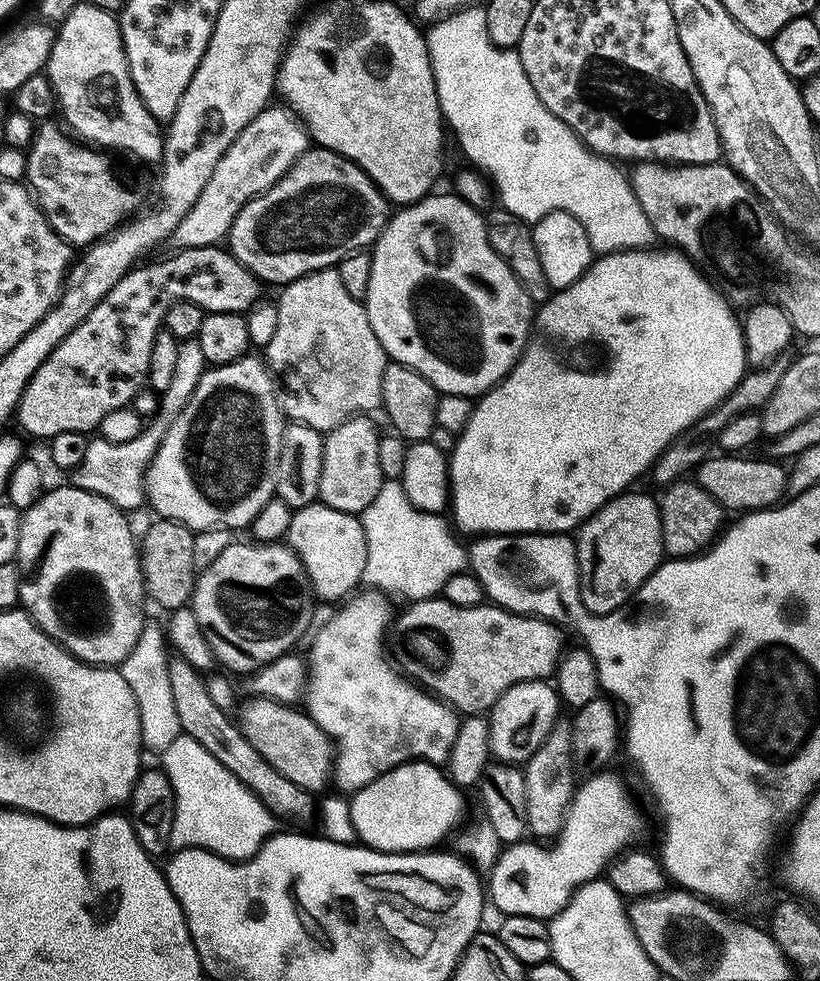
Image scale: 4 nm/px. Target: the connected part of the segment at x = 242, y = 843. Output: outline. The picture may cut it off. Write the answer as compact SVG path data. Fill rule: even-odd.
M182 734L163 752L162 760L163 771L176 792L173 849L203 848L224 860L243 862L251 860L266 841L277 835L277 817L194 738Z

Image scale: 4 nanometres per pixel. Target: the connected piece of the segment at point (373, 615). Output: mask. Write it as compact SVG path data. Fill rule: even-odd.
M375 590L363 592L362 596L353 595L325 628L315 633L310 679L306 685L306 711L338 749L334 761L334 784L348 792L344 794L358 793L395 768L422 762L425 756L428 756L423 762L425 764L447 765L462 725L461 717L443 700L425 694L411 679L405 678L399 671L396 673L388 665L384 644L386 648L386 637L394 623L394 611L381 593Z

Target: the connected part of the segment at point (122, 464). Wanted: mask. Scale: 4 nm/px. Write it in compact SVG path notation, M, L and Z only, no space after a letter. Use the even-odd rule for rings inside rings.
M198 342L181 343L178 350L178 366L175 367L175 375L170 388L162 393L160 410L154 419L145 427L134 442L122 442L111 444L103 438L91 441L86 450L86 459L78 470L71 473L70 484L73 488L81 488L90 494L98 495L106 501L118 506L125 514L133 514L146 504L146 481L148 479L148 467L153 458L158 454L166 434L178 422L178 418L186 410L190 398L198 390L198 382L202 382L204 373L210 366L206 362L206 354L202 354L202 346Z

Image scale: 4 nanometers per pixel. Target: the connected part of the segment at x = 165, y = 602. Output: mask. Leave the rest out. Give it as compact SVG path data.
M170 520L155 521L145 538L142 538L142 571L146 584L147 597L152 599L166 612L185 607L196 587L198 571L194 564L194 544L197 535L183 524Z

